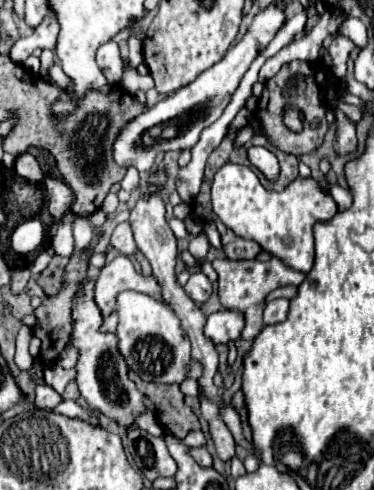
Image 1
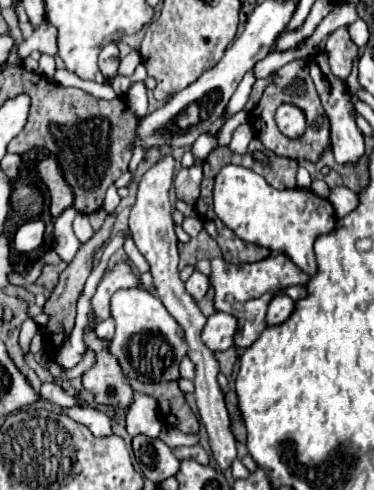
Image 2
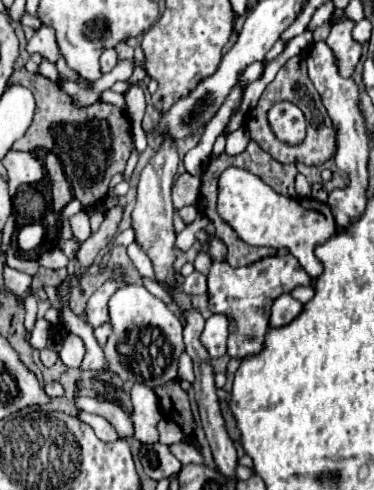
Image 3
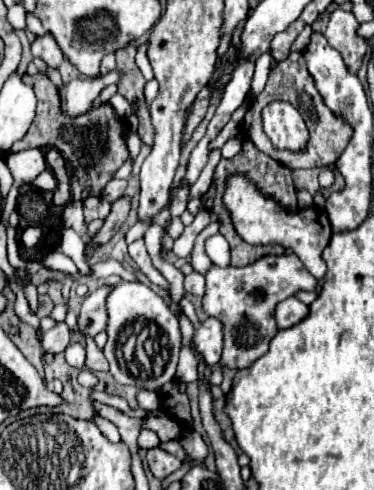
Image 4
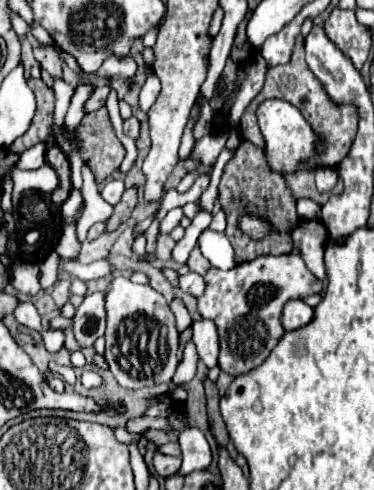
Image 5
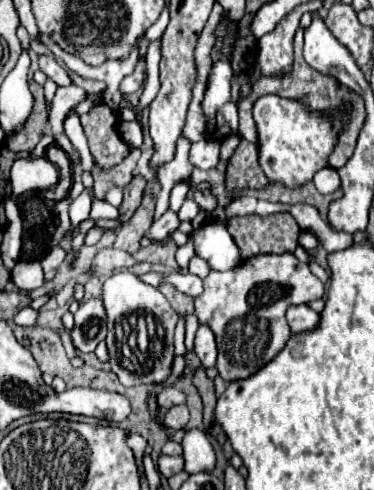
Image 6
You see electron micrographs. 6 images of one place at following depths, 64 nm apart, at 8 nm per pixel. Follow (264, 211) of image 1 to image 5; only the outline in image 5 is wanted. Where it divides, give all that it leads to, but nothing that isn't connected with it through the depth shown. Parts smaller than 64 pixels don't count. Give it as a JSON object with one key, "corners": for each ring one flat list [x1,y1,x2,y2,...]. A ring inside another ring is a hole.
{"corners":[[242,216,240,218,240,228,242,228,242,232,246,232,254,240,262,238,262,236,266,236,270,232,268,222,264,222,260,218,254,218,254,216],[312,220,312,222,300,222,294,230,290,230,294,246,300,248,302,260,306,262,308,270,318,278,326,278,326,268,324,268,324,248,326,248,326,238,328,230,322,222]]}

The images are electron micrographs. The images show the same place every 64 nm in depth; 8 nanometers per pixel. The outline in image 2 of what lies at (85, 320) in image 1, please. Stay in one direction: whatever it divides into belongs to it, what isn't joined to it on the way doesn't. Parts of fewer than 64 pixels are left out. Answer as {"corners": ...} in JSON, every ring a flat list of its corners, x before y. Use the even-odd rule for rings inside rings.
{"corners":[[90,314,90,322,84,330,84,342,88,348,94,348,96,366,92,366,82,376,84,390,92,392,96,396,96,402,100,404,124,410,132,404,132,388,126,382,120,364,108,352,108,340,100,340,94,334,94,326,96,326,96,320]]}

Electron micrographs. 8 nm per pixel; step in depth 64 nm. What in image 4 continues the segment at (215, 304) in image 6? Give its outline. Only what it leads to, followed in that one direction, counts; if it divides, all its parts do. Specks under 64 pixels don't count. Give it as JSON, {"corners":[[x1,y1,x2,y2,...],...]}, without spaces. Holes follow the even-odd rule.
{"corners":[[292,252,282,256,262,256,260,260,242,268,212,266,206,274,206,294,202,298,202,310,214,318,220,318,222,314,224,350,220,364,234,370,252,366,260,356,268,352,270,340,278,332,274,318,276,304,294,296,298,290,316,290,316,286,316,278,304,268,302,260],[250,310,264,314,264,318,244,316]]}

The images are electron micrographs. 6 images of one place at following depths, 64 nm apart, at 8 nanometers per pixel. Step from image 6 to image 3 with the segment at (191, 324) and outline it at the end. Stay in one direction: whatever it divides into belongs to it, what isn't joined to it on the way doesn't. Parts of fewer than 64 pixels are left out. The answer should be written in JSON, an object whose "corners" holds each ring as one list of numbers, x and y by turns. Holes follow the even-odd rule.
{"corners":[[184,352,180,356,180,362,178,362,178,380,188,380,190,384,194,382,194,372,192,372,192,358]]}

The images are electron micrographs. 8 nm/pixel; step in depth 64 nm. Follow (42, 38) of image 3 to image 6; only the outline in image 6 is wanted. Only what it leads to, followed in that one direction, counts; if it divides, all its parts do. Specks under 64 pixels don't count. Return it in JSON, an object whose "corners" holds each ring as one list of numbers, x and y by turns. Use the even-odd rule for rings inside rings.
{"corners":[[40,56,40,70,42,70,50,80,54,80,58,86,70,86,70,84,72,84,68,72,66,72,54,58]]}

